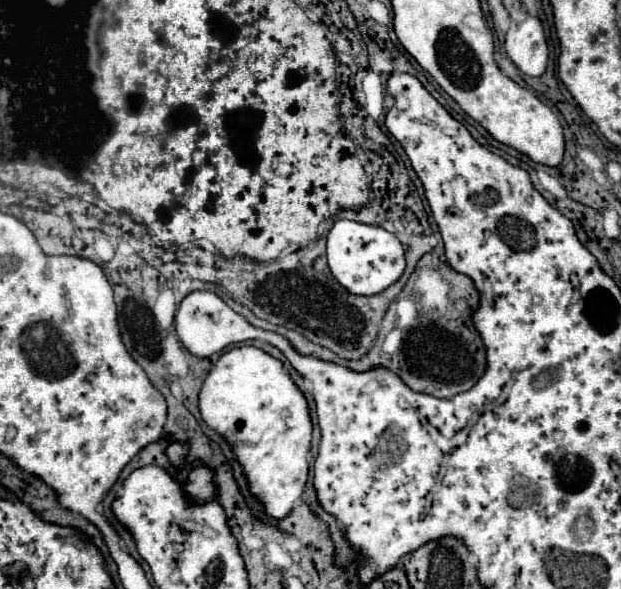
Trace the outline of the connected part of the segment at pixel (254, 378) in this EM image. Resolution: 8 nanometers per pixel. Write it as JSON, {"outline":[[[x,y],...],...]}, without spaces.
{"outline":[[[235,347],[223,353],[211,367],[199,393],[203,421],[231,445],[243,467],[251,495],[277,521],[291,513],[303,493],[311,445],[307,401],[281,367],[277,359],[255,347]]]}

